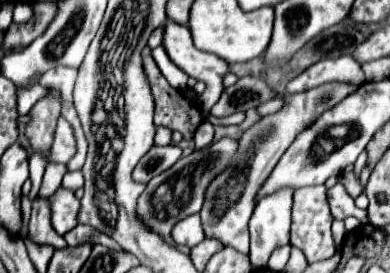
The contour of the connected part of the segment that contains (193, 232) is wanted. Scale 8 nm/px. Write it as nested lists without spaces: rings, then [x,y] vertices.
[[[200,215],[186,217],[184,221],[176,223],[172,229],[172,237],[176,243],[182,243],[186,247],[194,247],[204,239],[204,229],[200,223]]]

